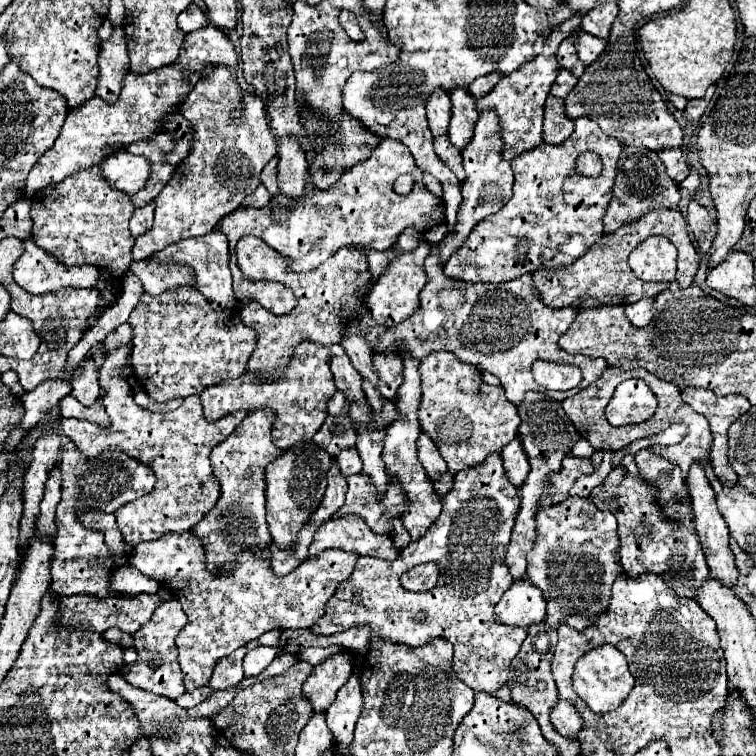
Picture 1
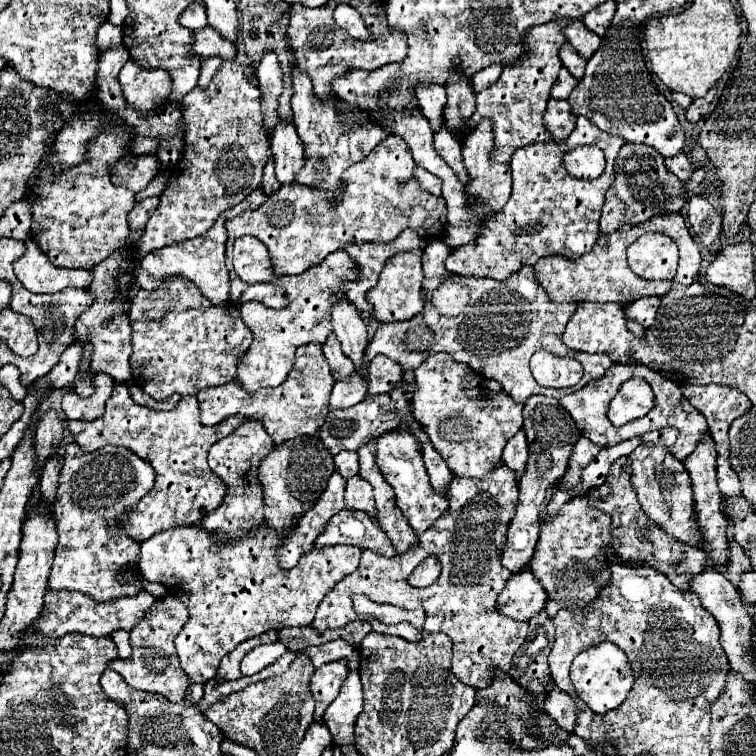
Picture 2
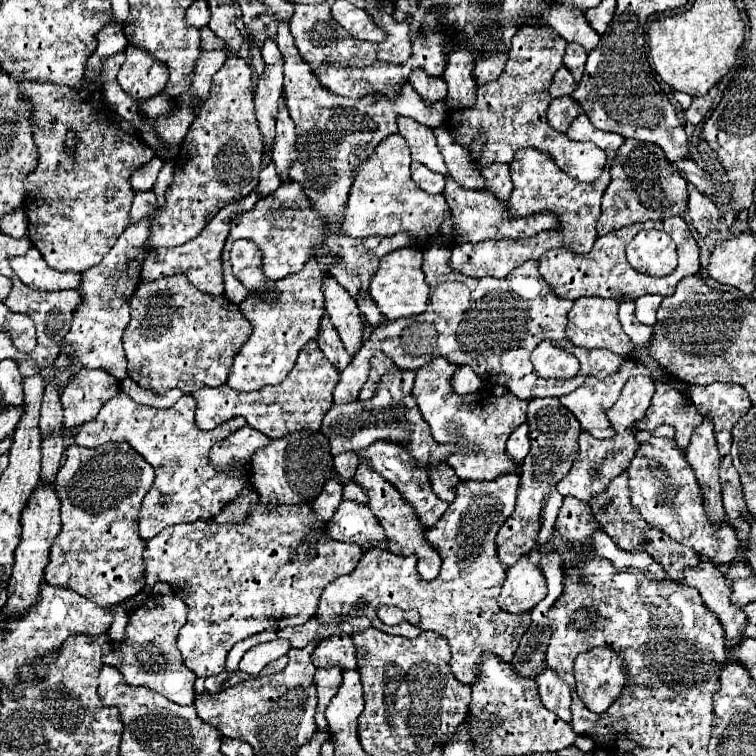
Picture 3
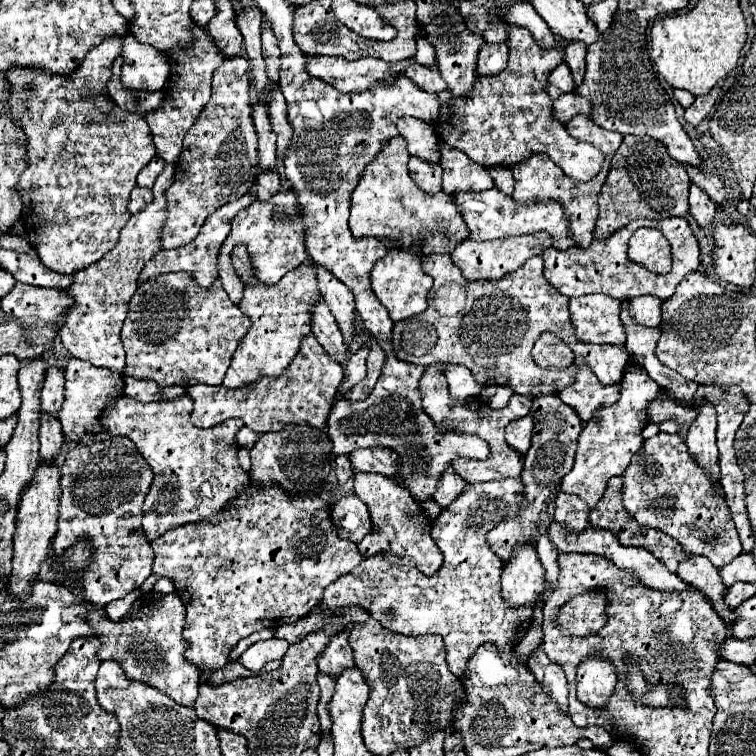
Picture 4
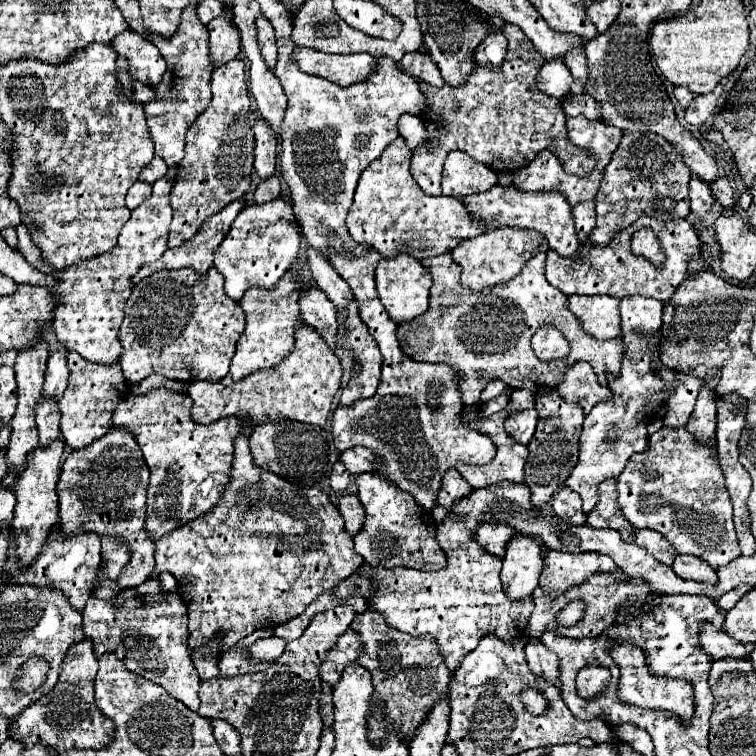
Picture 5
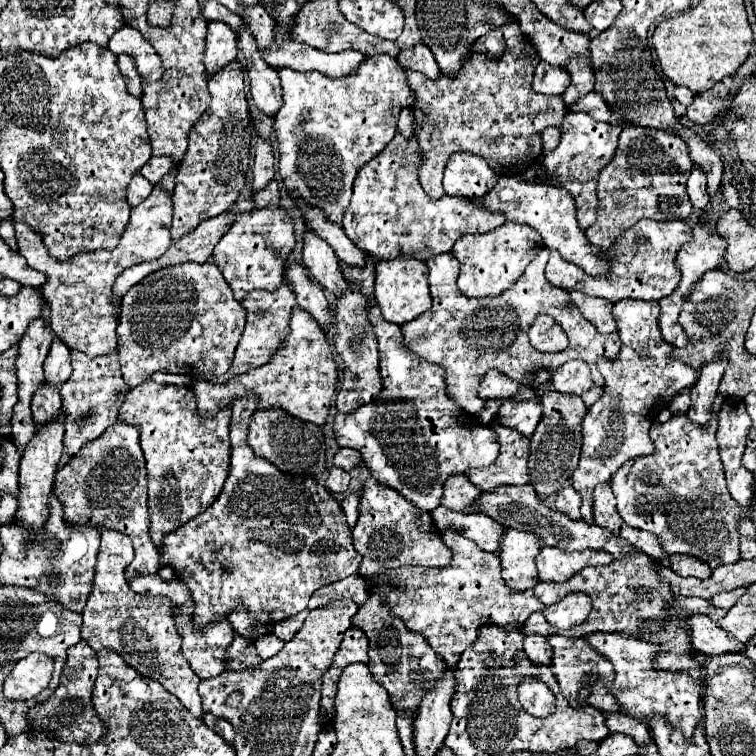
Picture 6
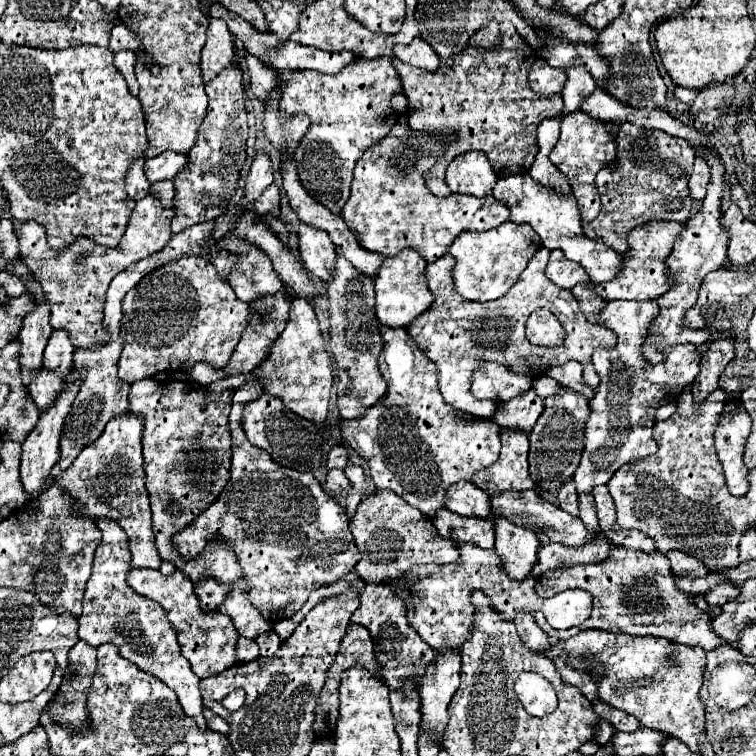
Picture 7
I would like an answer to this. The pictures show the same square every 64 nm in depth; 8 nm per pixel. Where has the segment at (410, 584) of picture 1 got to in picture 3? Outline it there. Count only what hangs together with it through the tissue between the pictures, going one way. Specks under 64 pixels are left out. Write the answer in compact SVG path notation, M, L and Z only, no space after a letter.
M360 464L358 470L356 470L356 476L354 476L354 482L366 492L368 496L368 508L374 512L374 516L378 518L380 526L384 528L386 532L386 540L378 542L376 546L378 548L386 548L390 550L392 554L414 554L418 556L418 574L424 578L424 580L432 580L438 576L440 572L440 564L442 564L442 558L438 556L438 552L432 548L432 544L428 544L428 540L424 538L424 526L422 526L422 520L416 516L416 512L412 510L412 504L408 504L404 500L404 496L386 480L382 478L378 472L372 472L368 468L368 464Z

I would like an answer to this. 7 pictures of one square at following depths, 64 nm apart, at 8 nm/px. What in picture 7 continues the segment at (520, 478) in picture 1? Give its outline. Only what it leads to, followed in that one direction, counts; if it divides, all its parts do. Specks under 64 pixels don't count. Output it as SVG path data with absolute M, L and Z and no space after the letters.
M530 388L528 392L512 398L508 404L502 404L496 410L492 420L498 426L516 428L516 430L522 430L528 434L534 428L542 410L544 410L544 400L534 392L534 388Z

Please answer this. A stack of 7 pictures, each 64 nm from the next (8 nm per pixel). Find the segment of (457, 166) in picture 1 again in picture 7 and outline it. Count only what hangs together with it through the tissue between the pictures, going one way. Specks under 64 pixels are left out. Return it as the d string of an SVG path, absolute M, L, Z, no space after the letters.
M466 152L456 156L446 170L446 184L454 194L488 196L496 184L496 174L484 152Z

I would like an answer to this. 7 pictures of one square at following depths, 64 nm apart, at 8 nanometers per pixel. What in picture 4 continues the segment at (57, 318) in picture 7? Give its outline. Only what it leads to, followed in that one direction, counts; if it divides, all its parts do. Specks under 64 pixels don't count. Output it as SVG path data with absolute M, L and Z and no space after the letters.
M166 164L164 172L154 182L154 200L146 204L144 210L132 214L132 218L122 228L118 244L104 256L100 262L76 270L72 274L72 284L66 288L66 294L74 300L74 304L64 314L64 324L60 326L60 340L64 348L94 366L104 366L116 372L124 370L124 348L120 340L122 322L128 312L128 302L136 292L136 280L140 270L148 260L152 260L162 250L162 228L168 218L166 206L166 190L174 180L174 166Z

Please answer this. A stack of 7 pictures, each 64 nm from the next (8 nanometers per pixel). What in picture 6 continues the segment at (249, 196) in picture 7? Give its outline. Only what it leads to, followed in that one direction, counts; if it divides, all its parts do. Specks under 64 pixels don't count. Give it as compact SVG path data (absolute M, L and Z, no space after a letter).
M258 140L256 142L256 160L254 160L254 168L252 168L252 194L264 190L264 186L268 186L274 178L274 154L272 154L272 146L266 140Z

